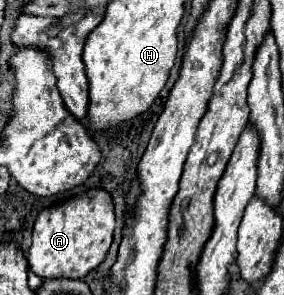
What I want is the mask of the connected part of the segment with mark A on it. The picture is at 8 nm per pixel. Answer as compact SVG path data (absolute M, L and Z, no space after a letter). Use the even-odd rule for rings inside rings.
M92 189L86 195L72 197L38 213L32 231L32 247L28 251L28 263L40 279L84 279L104 261L112 239L114 203L106 191Z

